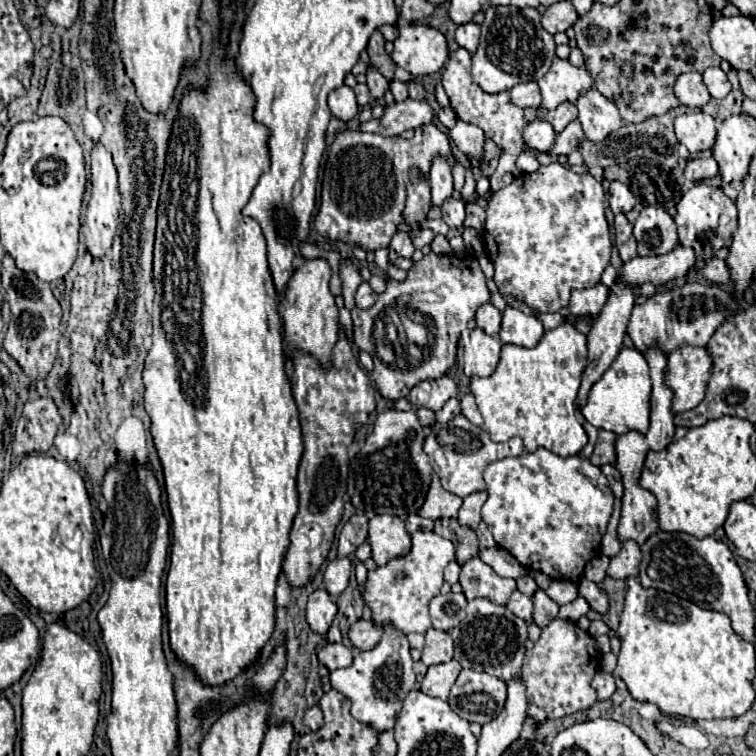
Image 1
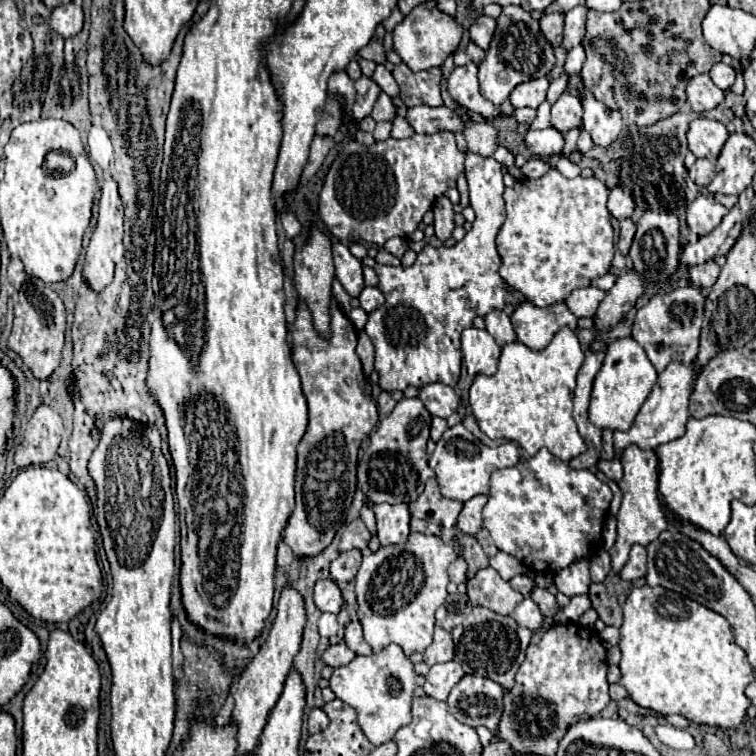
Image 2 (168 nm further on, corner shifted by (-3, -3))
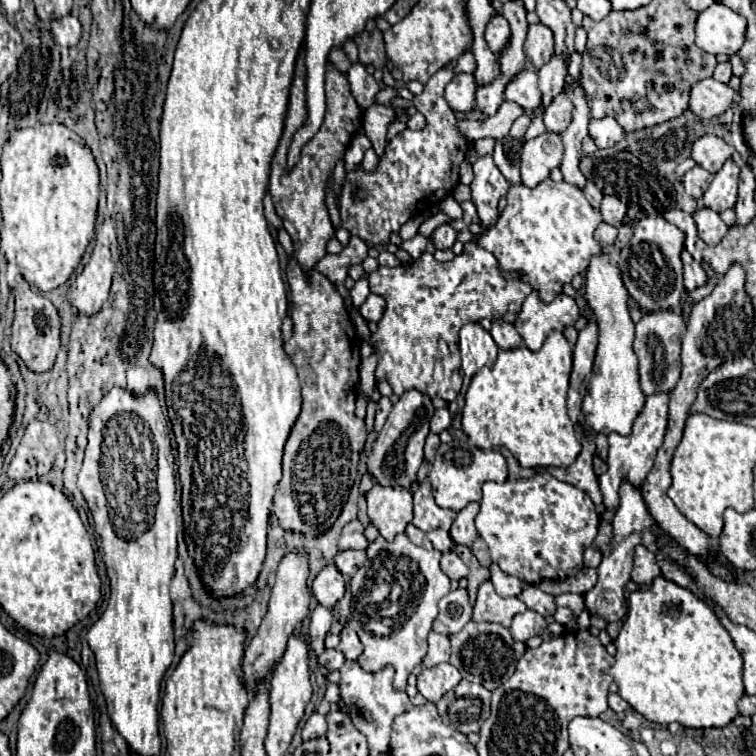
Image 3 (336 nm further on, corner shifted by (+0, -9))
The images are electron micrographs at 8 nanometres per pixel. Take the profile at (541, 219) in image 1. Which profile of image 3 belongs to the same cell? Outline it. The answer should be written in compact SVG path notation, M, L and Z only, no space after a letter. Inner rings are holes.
M552 179L542 181L534 189L530 189L526 185L510 185L510 189L506 193L506 201L508 201L508 205L506 205L504 213L500 215L500 219L496 221L496 225L490 227L488 231L484 231L482 235L470 233L470 237L476 239L476 243L480 247L490 251L500 261L504 271L520 271L522 279L528 281L540 293L542 301L552 301L562 291L562 285L570 283L574 275L584 273L590 257L600 253L600 245L594 239L594 231L596 231L598 223L602 223L600 211L590 207L590 203L586 201L584 193L578 187L574 187L566 181L556 183Z

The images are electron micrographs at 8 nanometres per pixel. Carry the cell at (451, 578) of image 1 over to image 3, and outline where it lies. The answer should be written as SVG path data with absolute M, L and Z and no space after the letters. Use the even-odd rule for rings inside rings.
M454 551L442 553L440 567L442 567L442 571L444 571L450 579L454 579L454 581L458 581L458 579L462 579L462 577L468 575L468 567L462 563L462 559L460 559Z

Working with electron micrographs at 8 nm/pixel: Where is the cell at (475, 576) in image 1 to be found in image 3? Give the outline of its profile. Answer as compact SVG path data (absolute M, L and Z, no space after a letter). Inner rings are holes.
M490 581L480 585L478 599L474 605L474 621L488 621L488 623L500 623L504 627L510 627L514 615L524 613L528 607L518 597L500 597L494 591L494 585Z

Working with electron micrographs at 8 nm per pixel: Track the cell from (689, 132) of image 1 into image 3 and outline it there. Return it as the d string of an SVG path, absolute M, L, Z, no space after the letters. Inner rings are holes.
M704 135L692 145L692 159L710 173L716 173L732 155L734 147L716 135Z

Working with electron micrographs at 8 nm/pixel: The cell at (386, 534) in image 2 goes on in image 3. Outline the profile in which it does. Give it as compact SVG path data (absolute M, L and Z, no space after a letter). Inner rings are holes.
M376 485L368 491L368 517L386 541L392 541L412 521L412 491Z

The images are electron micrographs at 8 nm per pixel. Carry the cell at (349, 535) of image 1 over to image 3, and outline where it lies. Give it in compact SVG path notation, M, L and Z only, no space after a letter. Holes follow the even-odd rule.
M358 519L350 521L344 529L342 529L342 535L340 535L340 541L338 541L340 549L346 551L346 549L366 549L370 543L364 535L364 527Z

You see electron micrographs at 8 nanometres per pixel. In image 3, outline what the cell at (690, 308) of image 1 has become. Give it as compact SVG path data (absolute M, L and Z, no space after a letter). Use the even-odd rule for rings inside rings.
M654 311L646 313L636 323L636 339L634 339L634 353L640 361L638 375L640 375L640 389L648 397L652 393L668 393L676 387L680 379L680 341L684 335L684 319L676 311Z

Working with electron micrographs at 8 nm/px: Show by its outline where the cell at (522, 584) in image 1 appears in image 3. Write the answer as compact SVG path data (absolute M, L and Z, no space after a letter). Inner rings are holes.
M490 565L490 581L496 589L498 595L502 597L516 597L520 591L522 591L522 581L518 577L512 577L512 575L506 575L500 571L498 565Z

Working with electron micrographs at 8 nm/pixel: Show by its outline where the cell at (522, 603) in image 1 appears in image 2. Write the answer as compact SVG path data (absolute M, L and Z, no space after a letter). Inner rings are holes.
M525 597L525 599L515 607L513 619L515 619L519 625L531 629L531 631L537 631L537 629L541 627L541 623L543 623L543 615L541 615L539 607L533 603L531 597Z

